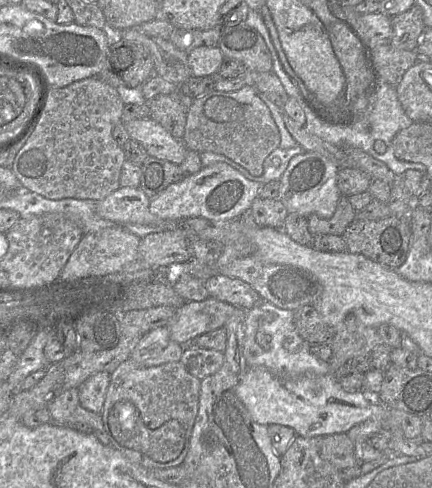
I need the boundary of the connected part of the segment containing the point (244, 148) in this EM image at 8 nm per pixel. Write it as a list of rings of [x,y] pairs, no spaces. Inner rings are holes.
[[[245,84],[232,92],[212,90],[188,102],[185,133],[182,138],[188,150],[199,154],[212,152],[221,154],[247,169],[254,176],[263,173],[264,160],[280,145],[280,132],[271,112],[253,85]]]

